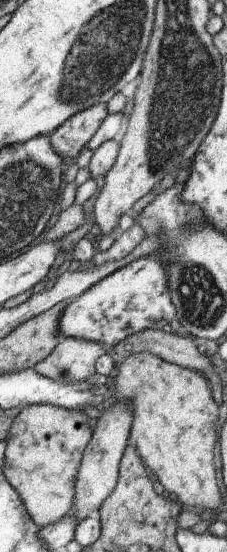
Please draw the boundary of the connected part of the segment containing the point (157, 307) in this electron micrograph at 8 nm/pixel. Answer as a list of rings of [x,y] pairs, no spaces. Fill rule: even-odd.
[[[141,258],[99,280],[80,296],[69,299],[58,317],[58,333],[63,338],[116,346],[134,333],[153,328],[163,330],[174,317],[176,307],[171,301],[164,264],[157,258]]]

